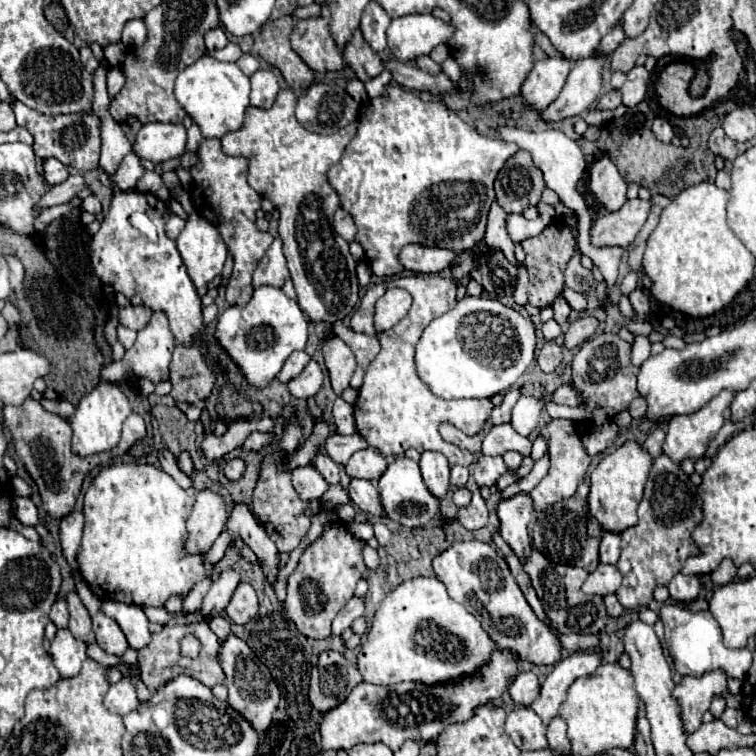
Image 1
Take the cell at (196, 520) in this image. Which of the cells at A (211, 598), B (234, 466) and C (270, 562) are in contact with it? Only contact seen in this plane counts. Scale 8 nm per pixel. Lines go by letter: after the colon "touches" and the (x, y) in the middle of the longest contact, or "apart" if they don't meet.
A: apart
B: apart
C: touches (217, 536)

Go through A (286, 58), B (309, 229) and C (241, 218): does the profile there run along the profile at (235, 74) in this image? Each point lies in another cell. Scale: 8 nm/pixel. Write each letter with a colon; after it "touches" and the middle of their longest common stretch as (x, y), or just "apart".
A: apart
B: touches (239, 126)
C: touches (212, 136)

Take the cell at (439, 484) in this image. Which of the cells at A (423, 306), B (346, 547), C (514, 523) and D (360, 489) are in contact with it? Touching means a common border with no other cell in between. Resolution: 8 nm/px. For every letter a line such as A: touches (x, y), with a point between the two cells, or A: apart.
A: touches (439, 452)
B: apart
C: apart
D: apart

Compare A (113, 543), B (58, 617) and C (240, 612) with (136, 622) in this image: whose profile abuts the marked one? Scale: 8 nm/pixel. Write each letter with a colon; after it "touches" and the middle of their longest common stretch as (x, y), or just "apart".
A: touches (123, 602)
B: apart
C: apart

